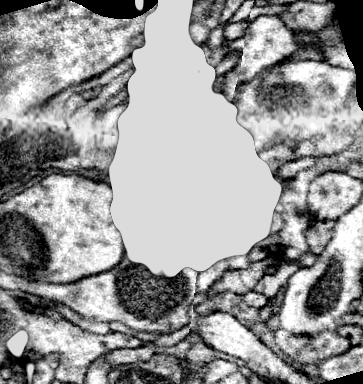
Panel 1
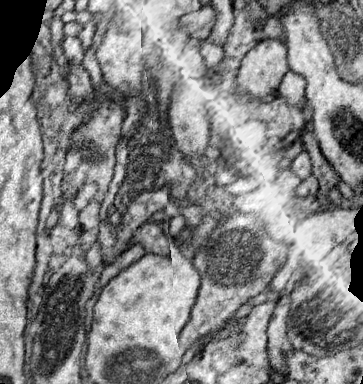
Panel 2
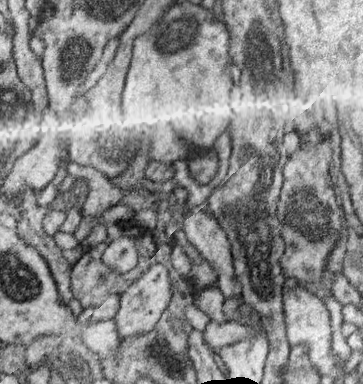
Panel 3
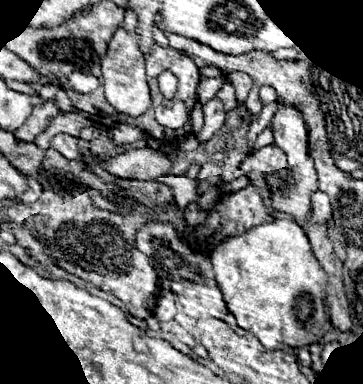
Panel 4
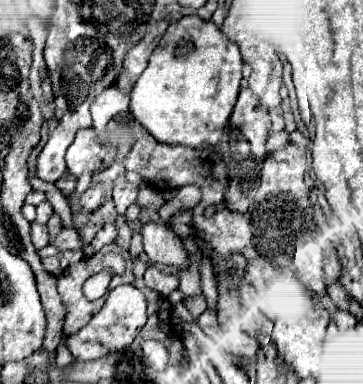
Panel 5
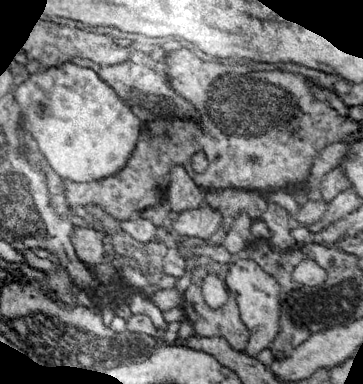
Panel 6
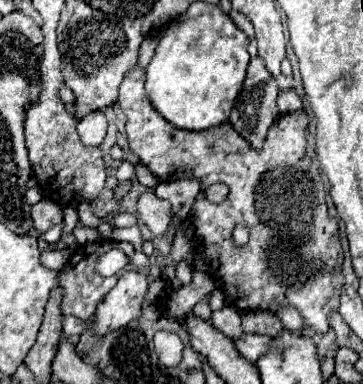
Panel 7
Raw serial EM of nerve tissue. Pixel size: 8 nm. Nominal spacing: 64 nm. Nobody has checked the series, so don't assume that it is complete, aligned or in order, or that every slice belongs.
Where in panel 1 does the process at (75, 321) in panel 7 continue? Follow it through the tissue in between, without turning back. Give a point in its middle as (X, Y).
(329, 196)

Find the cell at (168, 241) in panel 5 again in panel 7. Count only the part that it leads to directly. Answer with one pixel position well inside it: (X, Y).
(156, 213)

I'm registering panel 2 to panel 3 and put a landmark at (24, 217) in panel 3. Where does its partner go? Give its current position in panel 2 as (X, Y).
(333, 198)

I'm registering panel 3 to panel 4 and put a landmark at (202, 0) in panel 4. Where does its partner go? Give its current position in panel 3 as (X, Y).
(18, 310)

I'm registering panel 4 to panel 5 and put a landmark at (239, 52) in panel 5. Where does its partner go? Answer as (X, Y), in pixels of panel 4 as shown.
(262, 344)

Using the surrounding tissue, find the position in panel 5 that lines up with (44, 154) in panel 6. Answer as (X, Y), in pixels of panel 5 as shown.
(145, 69)

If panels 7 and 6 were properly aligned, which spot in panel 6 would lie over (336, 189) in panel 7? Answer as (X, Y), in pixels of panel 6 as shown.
(248, 53)

